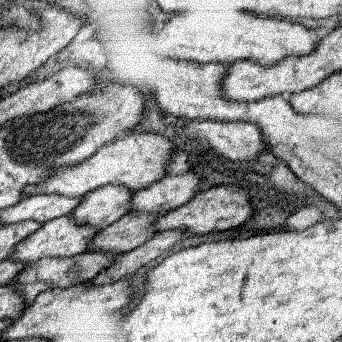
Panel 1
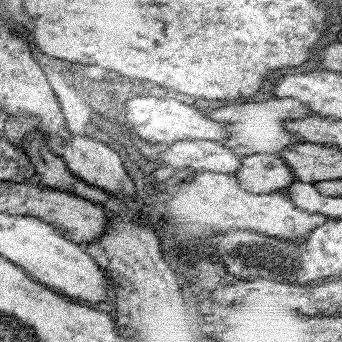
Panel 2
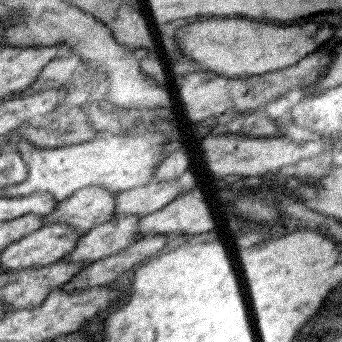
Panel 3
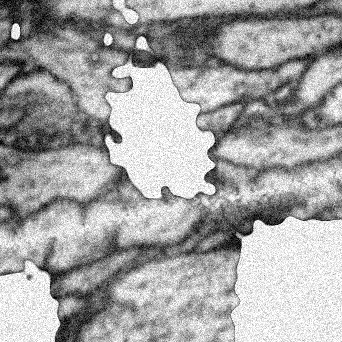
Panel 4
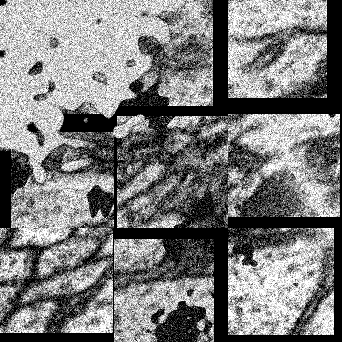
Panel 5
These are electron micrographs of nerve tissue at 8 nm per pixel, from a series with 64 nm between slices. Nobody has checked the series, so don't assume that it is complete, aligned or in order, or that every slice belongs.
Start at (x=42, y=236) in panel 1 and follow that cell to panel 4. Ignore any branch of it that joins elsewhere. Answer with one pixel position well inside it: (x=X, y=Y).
(x=25, y=254)

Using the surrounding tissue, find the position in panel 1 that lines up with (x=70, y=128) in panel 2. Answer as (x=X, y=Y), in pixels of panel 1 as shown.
(x=281, y=164)

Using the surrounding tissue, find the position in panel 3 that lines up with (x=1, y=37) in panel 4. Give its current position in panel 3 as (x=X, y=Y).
(x=24, y=28)

